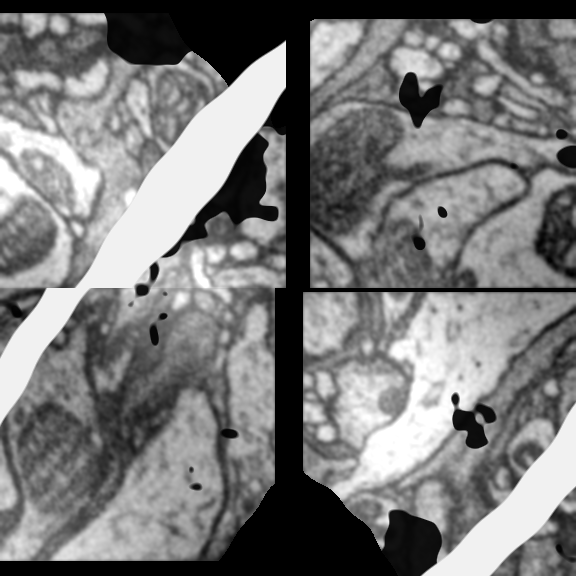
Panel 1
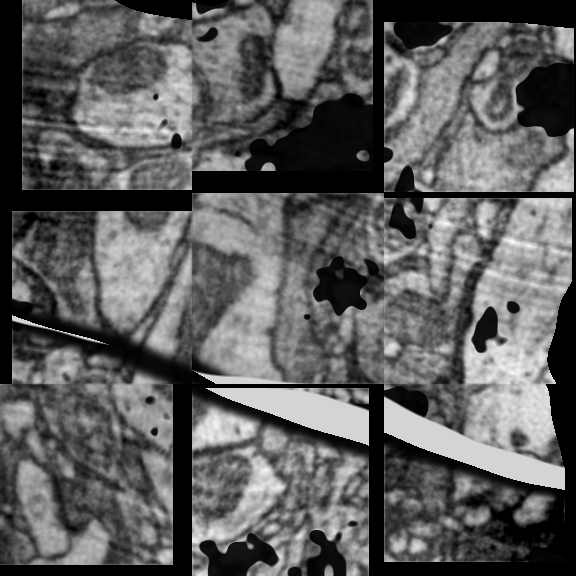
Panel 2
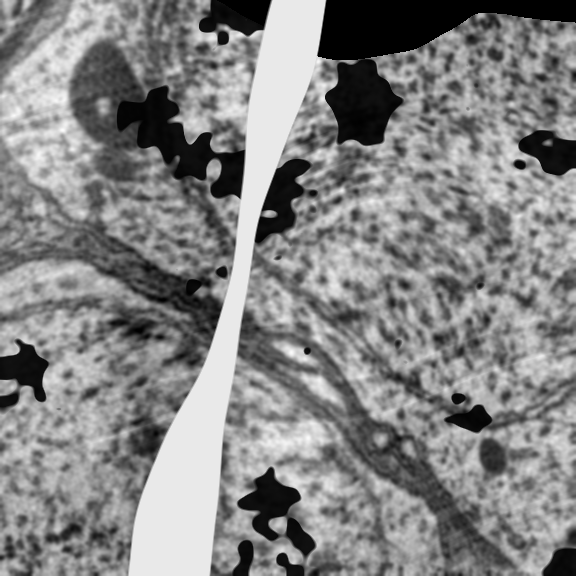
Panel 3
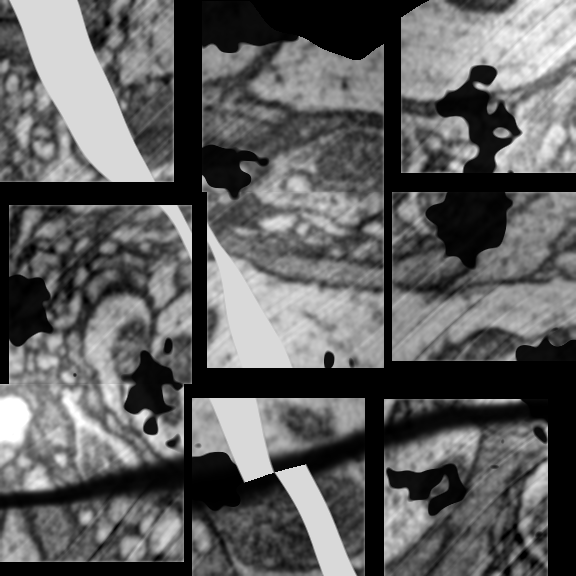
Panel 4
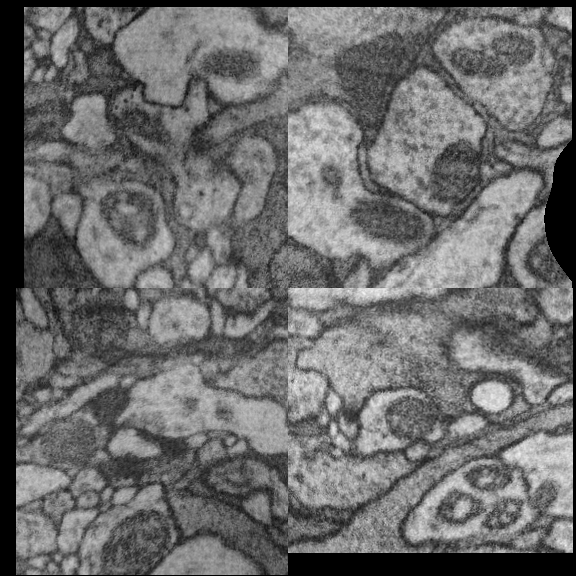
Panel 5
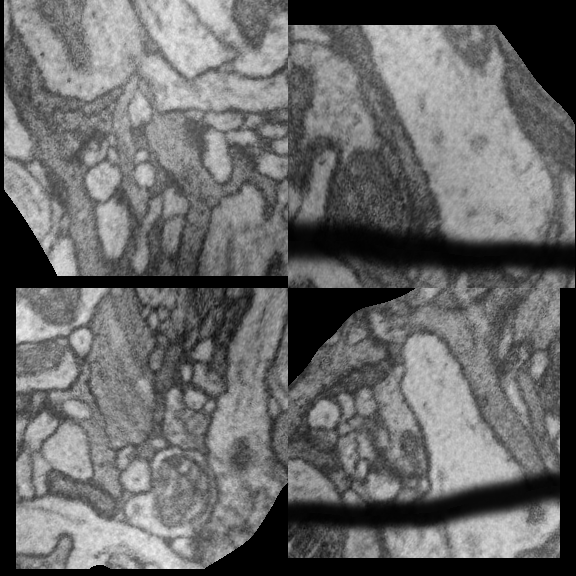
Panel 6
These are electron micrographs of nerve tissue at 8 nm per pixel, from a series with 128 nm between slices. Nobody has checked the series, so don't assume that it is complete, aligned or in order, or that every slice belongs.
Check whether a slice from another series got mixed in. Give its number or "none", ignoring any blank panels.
3

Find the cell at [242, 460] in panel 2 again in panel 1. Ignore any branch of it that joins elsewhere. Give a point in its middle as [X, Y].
[351, 152]

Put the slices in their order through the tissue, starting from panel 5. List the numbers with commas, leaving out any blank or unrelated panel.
5, 2, 4, 1, 6

